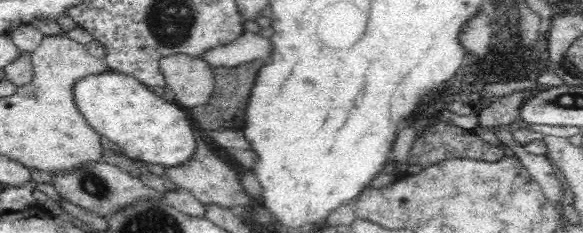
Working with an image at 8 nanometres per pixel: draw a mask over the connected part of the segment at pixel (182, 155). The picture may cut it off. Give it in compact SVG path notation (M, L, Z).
M112 70L77 82L75 102L87 123L117 145L127 158L174 168L186 164L196 153L198 142L180 106L158 97L128 75Z

